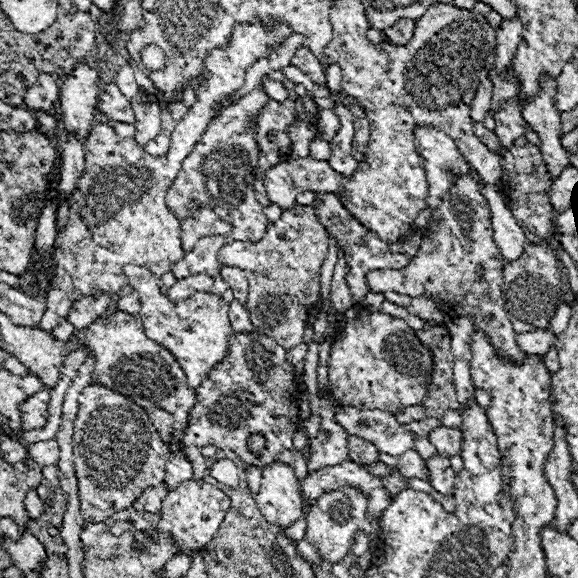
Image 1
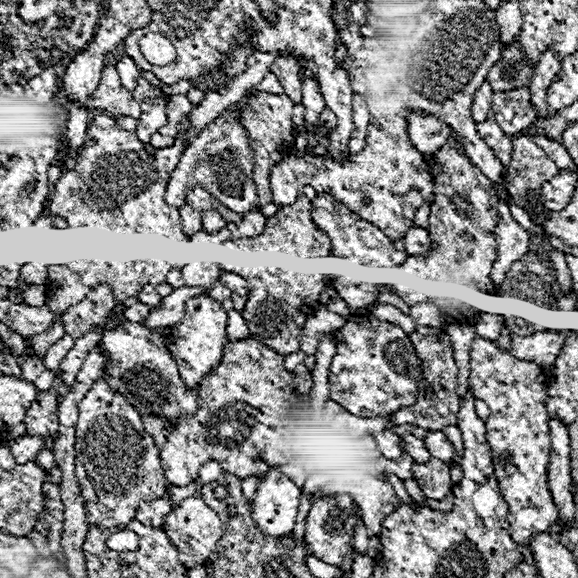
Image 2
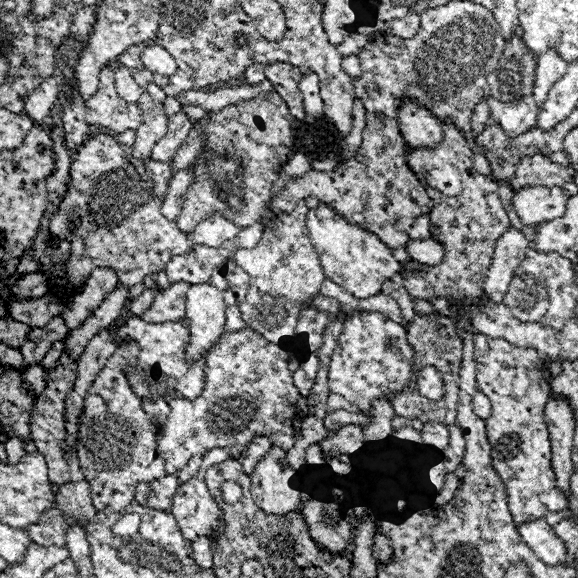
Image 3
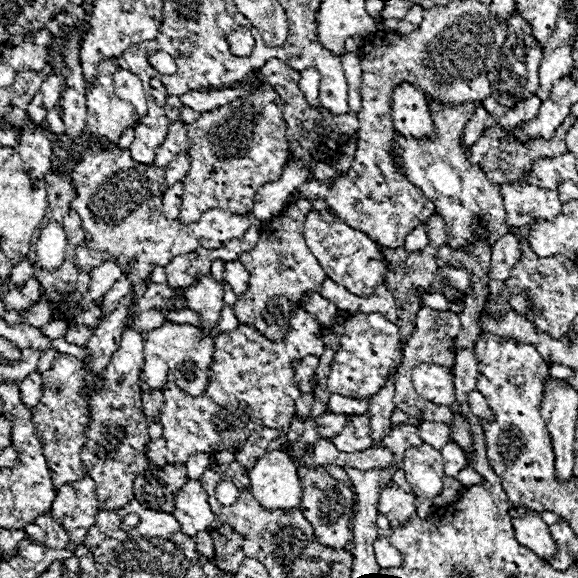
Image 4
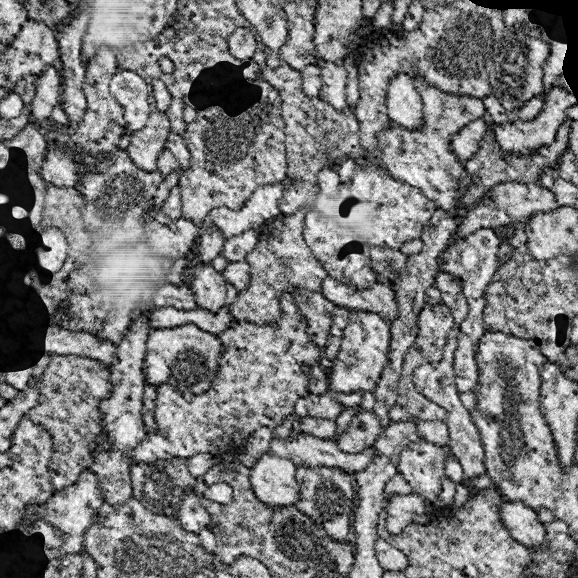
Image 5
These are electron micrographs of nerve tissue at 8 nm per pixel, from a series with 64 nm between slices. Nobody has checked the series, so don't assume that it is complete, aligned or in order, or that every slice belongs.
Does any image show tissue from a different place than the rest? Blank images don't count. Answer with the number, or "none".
none

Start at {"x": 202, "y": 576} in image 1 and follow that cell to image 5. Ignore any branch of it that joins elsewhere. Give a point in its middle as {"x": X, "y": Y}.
{"x": 208, "y": 541}

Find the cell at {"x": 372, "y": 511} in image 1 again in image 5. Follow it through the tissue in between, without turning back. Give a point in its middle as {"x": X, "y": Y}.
{"x": 401, "y": 509}

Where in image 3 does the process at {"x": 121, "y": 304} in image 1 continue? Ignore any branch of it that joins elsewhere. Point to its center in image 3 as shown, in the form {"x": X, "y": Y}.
{"x": 138, "y": 306}

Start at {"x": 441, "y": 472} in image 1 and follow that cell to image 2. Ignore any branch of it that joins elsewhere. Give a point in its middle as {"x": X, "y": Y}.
{"x": 434, "y": 480}

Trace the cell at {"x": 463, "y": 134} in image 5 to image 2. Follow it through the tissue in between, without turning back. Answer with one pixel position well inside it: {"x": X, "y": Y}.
{"x": 481, "y": 108}

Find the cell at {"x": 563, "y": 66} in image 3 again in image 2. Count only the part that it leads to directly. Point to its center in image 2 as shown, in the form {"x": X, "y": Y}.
{"x": 549, "y": 66}

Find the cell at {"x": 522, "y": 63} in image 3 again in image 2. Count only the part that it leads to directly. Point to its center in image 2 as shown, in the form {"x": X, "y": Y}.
{"x": 513, "y": 71}

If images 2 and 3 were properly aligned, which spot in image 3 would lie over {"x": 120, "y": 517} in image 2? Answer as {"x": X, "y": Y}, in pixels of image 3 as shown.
{"x": 122, "y": 504}

